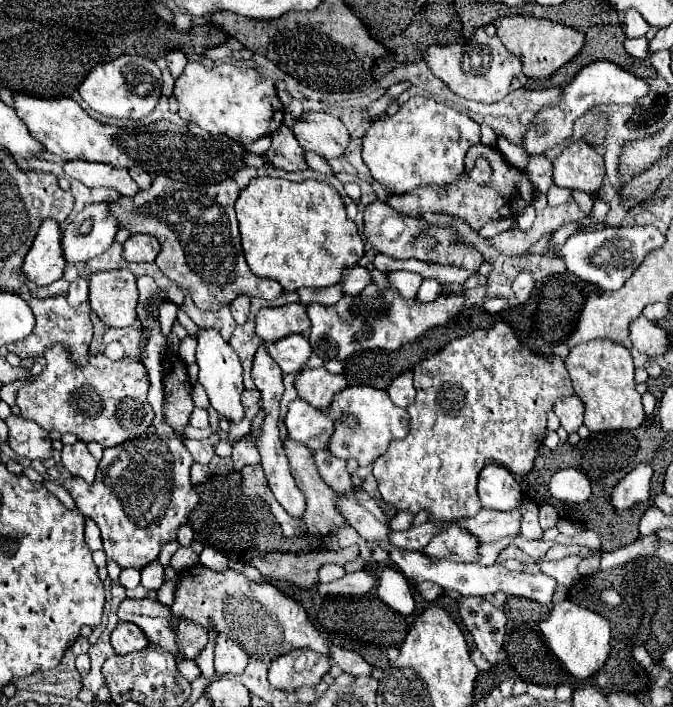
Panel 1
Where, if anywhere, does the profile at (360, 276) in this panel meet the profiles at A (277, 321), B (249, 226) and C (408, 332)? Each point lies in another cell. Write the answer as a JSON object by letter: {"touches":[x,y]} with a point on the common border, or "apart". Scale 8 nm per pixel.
{"A":"apart","B":{"touches":[343,271]},"C":{"touches":[356,294]}}

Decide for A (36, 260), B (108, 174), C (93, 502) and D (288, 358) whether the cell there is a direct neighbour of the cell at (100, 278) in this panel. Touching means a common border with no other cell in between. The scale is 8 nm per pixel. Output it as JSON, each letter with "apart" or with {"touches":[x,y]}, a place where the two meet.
{"A":"apart","B":"apart","C":{"touches":[138,297]},"D":"apart"}

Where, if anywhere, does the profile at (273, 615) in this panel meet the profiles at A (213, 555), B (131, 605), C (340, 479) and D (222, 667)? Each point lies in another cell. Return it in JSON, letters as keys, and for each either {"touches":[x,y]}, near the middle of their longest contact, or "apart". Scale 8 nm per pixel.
{"A":{"touches":[212,569]},"B":{"touches":[187,620]},"C":"apart","D":{"touches":[235,642]}}

